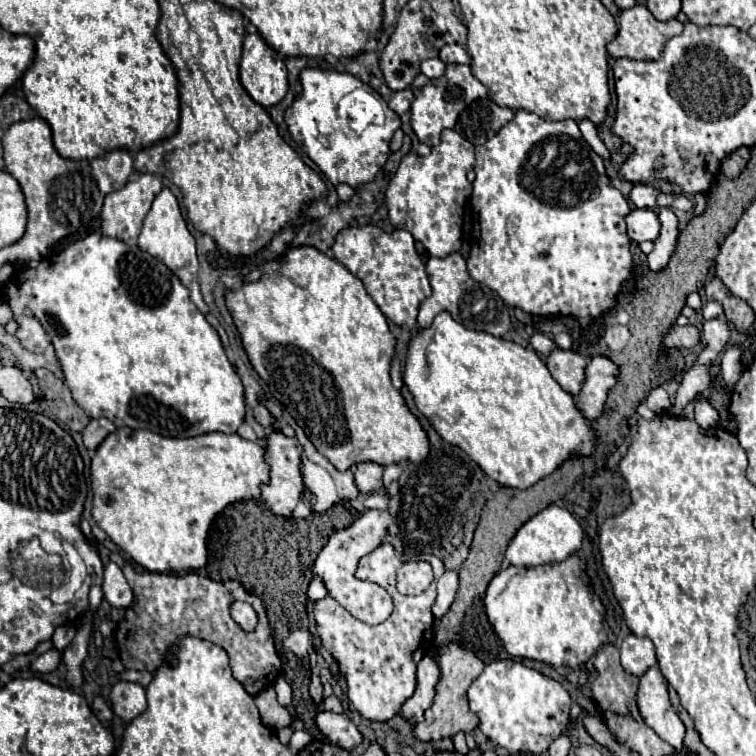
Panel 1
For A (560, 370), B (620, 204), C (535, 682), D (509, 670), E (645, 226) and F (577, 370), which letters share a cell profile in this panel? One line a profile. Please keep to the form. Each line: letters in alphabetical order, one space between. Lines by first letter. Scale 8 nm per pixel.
A F
B
C D
E

